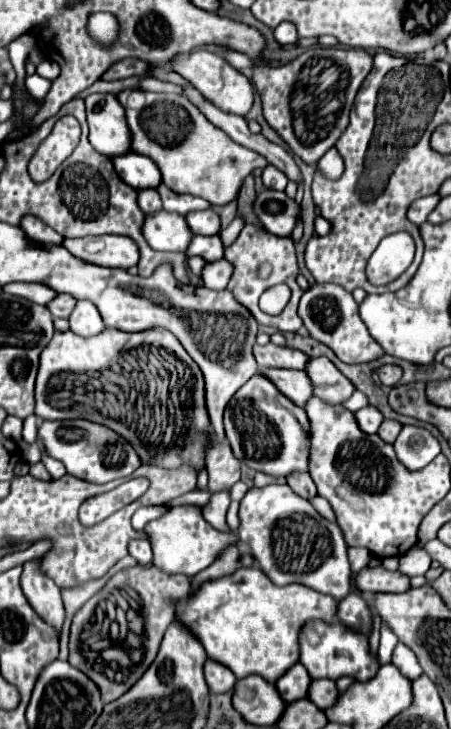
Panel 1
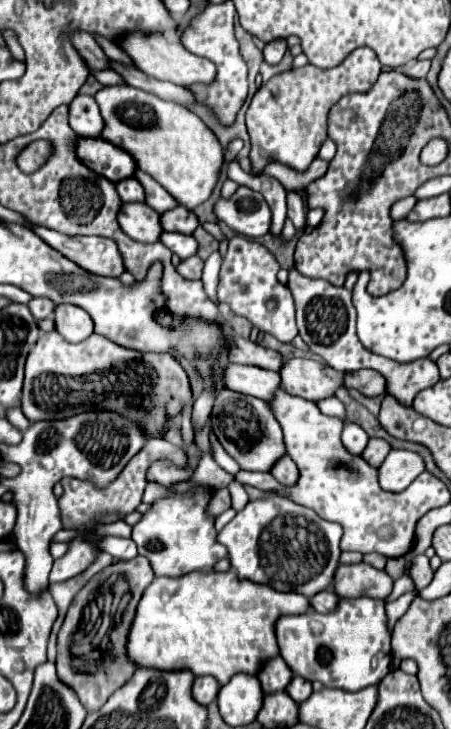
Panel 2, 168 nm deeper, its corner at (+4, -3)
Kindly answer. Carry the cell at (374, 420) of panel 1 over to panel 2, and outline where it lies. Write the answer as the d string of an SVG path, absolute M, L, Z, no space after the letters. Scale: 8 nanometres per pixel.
M346 424L342 430L342 444L350 454L360 454L366 444L368 444L368 436L366 432L362 432L362 428L358 428L356 424Z

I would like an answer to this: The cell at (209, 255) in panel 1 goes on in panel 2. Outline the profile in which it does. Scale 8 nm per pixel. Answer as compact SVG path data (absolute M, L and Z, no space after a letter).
M162 232L160 242L166 248L170 248L178 258L188 258L198 252L198 242L194 240L194 236L186 236L178 232Z

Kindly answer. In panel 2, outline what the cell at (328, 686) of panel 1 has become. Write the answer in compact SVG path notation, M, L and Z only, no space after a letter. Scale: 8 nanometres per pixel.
M292 676L290 684L286 686L286 694L294 700L294 702L302 702L306 700L306 696L310 696L312 686L308 680L304 680L302 676Z

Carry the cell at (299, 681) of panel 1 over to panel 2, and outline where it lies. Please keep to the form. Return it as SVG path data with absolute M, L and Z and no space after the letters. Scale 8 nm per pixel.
M280 656L266 660L266 664L262 664L256 674L256 678L266 694L284 690L286 682L290 682L290 676L292 676L292 672L290 672L290 668L286 668L286 662Z

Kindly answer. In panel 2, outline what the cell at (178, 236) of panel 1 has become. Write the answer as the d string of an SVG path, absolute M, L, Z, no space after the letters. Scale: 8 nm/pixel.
M122 202L118 212L118 224L130 238L152 244L158 242L158 236L162 234L158 216L160 214L144 202Z

